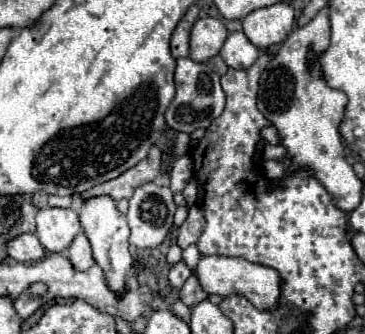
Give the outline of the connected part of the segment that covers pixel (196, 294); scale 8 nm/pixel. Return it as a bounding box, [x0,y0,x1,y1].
[179,274,207,306]

